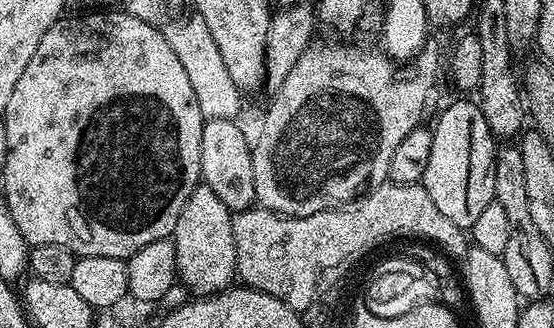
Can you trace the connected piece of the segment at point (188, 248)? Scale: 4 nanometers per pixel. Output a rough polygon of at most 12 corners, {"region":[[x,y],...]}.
{"region":[[198,184],[171,235],[190,295],[237,278],[233,214]]}

